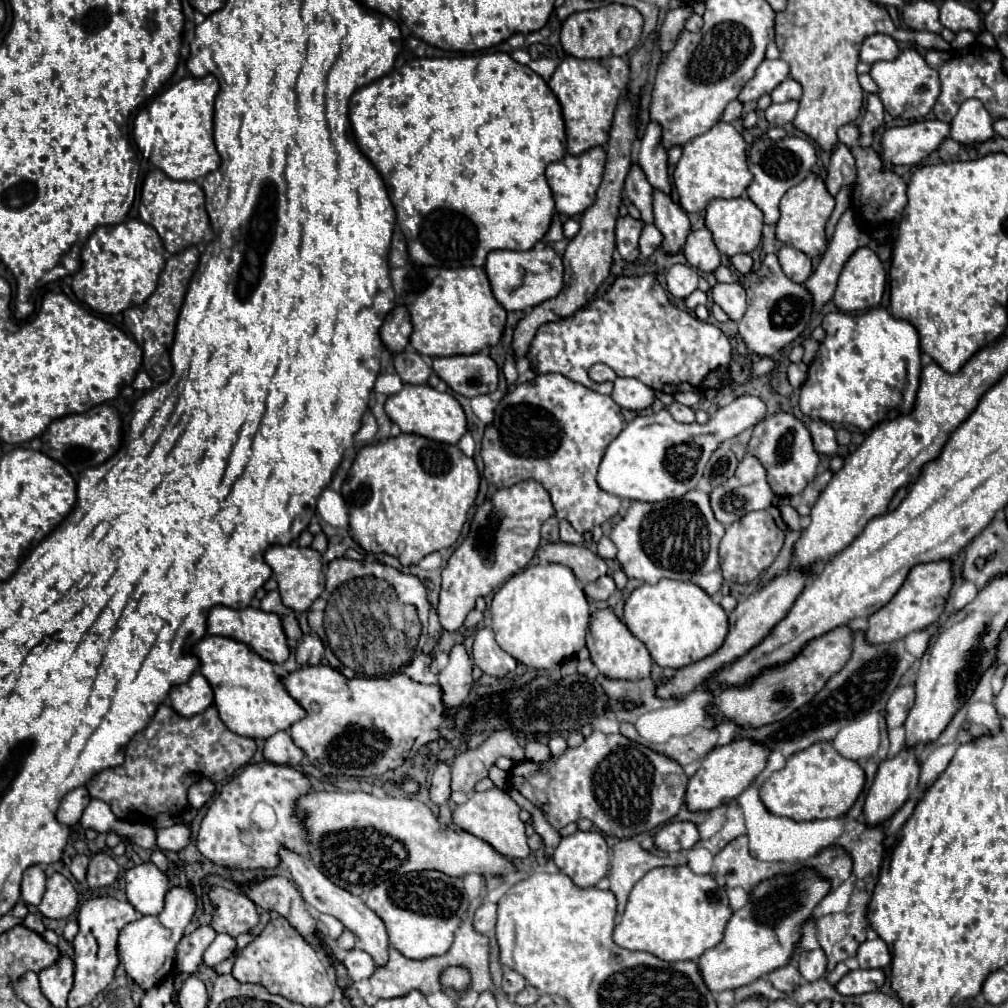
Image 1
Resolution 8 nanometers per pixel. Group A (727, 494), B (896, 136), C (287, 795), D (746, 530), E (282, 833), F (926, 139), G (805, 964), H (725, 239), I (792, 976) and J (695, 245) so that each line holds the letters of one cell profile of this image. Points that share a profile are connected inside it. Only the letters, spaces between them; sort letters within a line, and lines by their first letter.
A
B F
C E
D
G
H
I
J

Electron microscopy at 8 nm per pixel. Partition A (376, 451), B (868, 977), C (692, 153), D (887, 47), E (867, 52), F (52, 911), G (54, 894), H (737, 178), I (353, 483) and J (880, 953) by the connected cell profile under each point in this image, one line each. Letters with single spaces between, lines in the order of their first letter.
A I
B
C H
D E
F G
J

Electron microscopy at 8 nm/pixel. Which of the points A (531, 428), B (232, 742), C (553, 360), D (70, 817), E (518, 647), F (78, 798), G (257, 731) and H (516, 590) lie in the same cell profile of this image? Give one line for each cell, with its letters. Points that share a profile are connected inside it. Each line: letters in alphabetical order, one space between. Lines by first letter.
A
B
C
D F
E H
G

